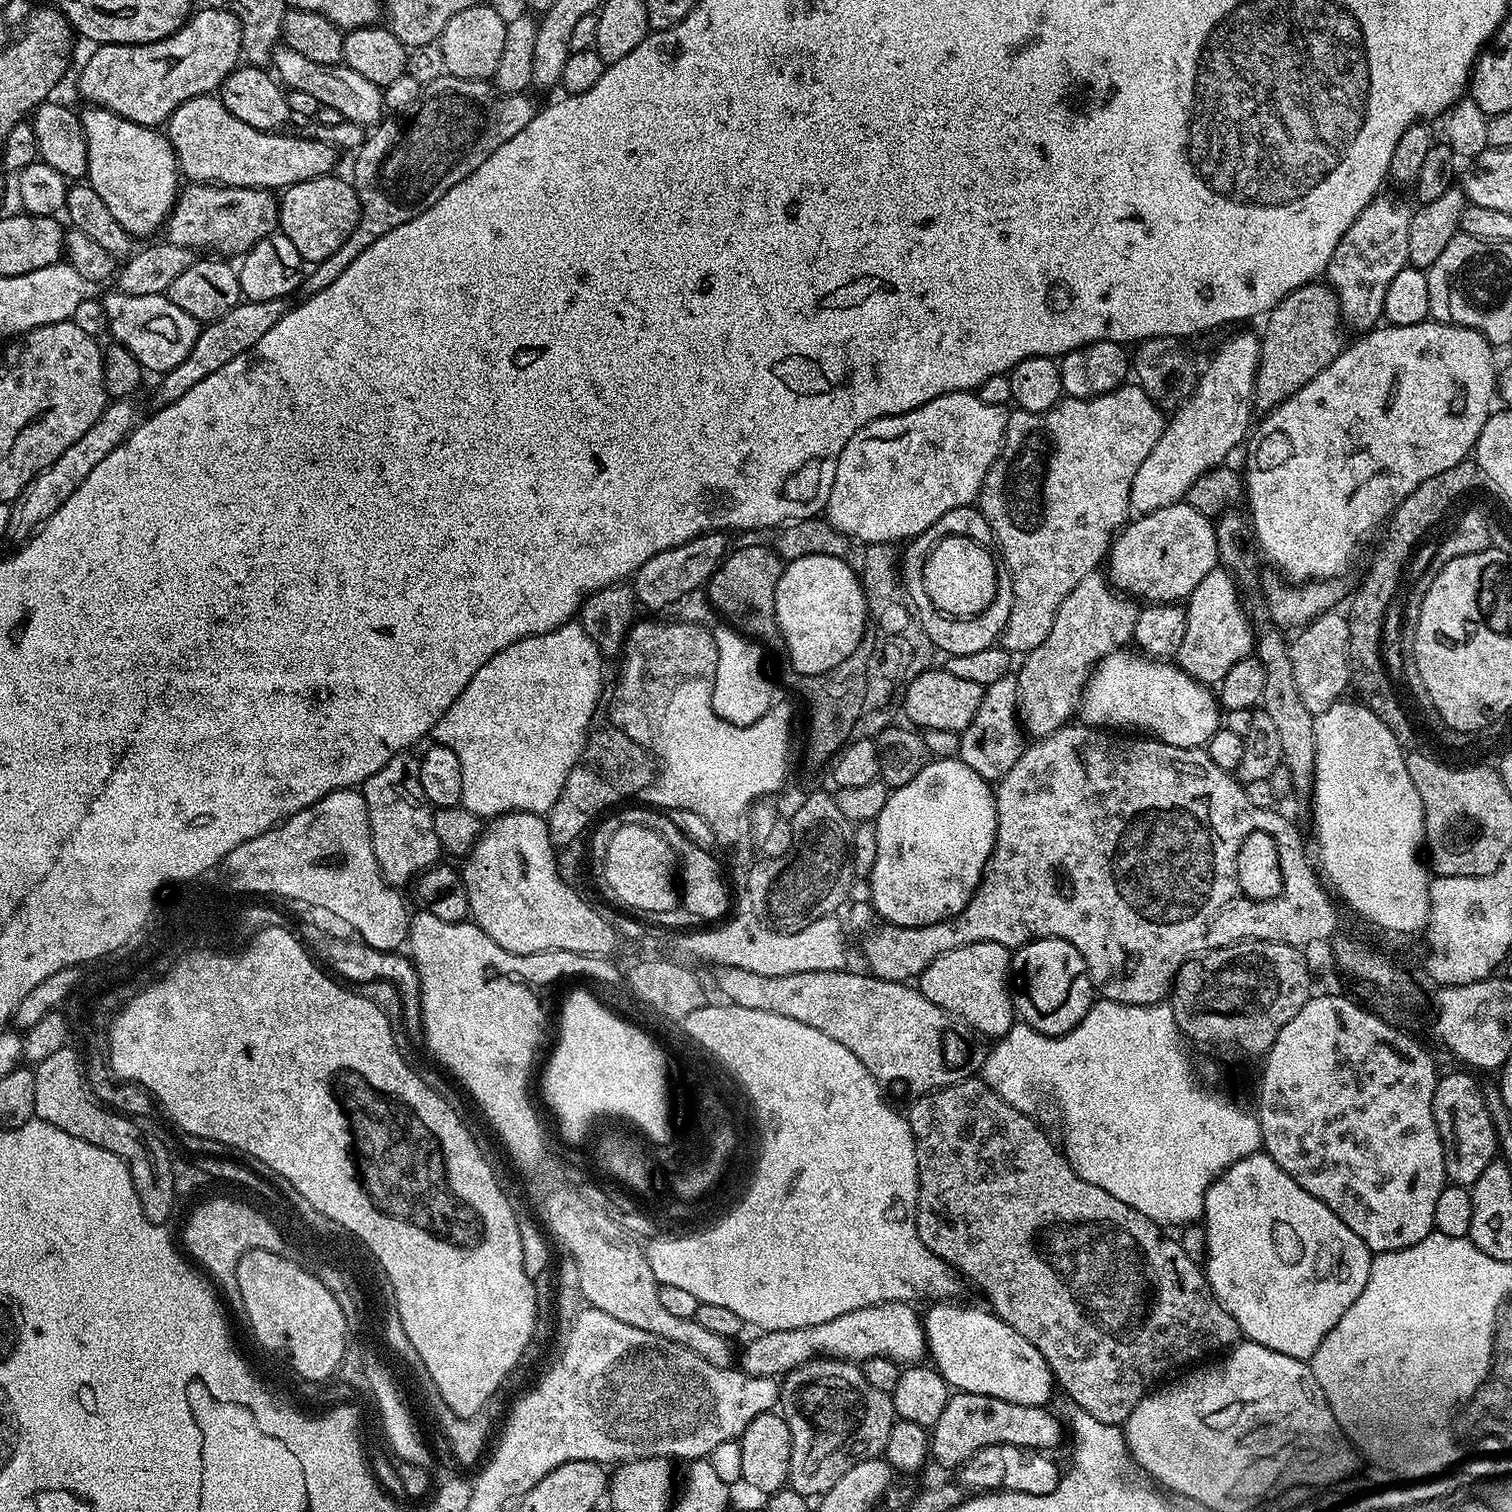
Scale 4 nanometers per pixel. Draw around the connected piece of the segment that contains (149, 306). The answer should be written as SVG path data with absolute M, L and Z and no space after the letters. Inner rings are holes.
M112 290L104 300L104 316L112 331L111 339L121 344L139 362L141 369L148 371L149 368L155 374L174 370L174 366L190 354L202 327L201 321L190 318L186 310L178 310L164 294L126 294Z

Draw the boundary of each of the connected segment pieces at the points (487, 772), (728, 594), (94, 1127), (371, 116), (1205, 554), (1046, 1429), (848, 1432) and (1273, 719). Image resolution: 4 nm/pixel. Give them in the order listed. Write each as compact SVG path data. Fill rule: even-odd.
M569 622L561 628L555 628L553 632L547 632L541 636L527 636L506 646L506 650L494 654L494 658L490 658L490 662L486 662L486 666L482 666L482 670L478 670L474 678L470 678L466 690L462 690L462 694L458 694L458 698L450 702L450 710L446 710L442 718L438 718L430 733L435 743L454 750L454 758L458 758L458 766L462 766L460 804L466 811L477 818L495 818L503 816L506 812L547 814L551 810L554 802L558 802L558 794L562 794L562 786L566 786L566 778L570 770L579 762L580 755L584 752L584 741L588 739L589 731L594 724L592 715L596 712L596 703L600 700L600 687L604 684L604 668L600 665L600 660L602 661L600 647L590 638L590 634L586 634L586 630L579 622Z
M750 544L738 549L735 547L725 557L706 585L708 601L717 613L762 614L760 626L754 626L752 630L752 638L764 644L768 642L777 650L783 647L783 641L779 638L777 630L774 592L777 590L777 582L783 572L783 565L783 559L769 545Z
M66 1046L62 1050L54 1050L50 1058L35 1065L35 1119L50 1122L50 1126L58 1126L58 1130L66 1130L66 1134L74 1134L74 1138L82 1138L82 1142L90 1142L90 1146L102 1146L102 1150L118 1154L118 1158L122 1158L130 1170L146 1218L155 1224L167 1225L172 1216L172 1207L178 1203L172 1173L173 1157L168 1157L167 1146L147 1136L133 1117L100 1103L82 1067L81 1053L77 1049L76 1052L72 1046Z
M280 46L272 53L271 67L285 89L306 90L306 94L318 98L320 104L338 110L338 114L342 114L344 121L363 126L375 126L385 115L384 93L381 88L374 86L374 82L362 78L362 74L350 70L342 62L339 64L310 62L308 58L302 58L302 54L298 54L293 48Z
M1177 502L1170 506L1162 506L1162 510L1137 515L1125 523L1117 532L1106 557L1106 579L1117 593L1148 604L1175 604L1187 601L1194 586L1198 586L1198 582L1202 582L1206 574L1218 567L1215 523L1204 518L1200 520L1200 528L1192 528L1188 532L1188 524L1184 519L1188 515L1192 516L1193 512L1188 503ZM1124 544L1128 544L1130 559L1149 560L1149 564L1144 564L1141 568L1120 564L1120 551L1123 550Z
M953 1391L938 1422L930 1428L930 1456L955 1469L965 1457L986 1442L1030 1442L1031 1447L1049 1450L1060 1440L1060 1420L1044 1406L1022 1406L986 1394Z
M817 1358L797 1365L779 1381L779 1415L783 1416L790 1430L790 1470L788 1484L805 1498L819 1497L830 1486L834 1486L838 1472L836 1455L841 1452L848 1458L860 1458L865 1455L864 1448L883 1449L886 1434L894 1419L891 1395L885 1389L870 1386L866 1374L862 1374L860 1364L843 1358Z
M1267 626L1255 633L1254 656L1259 660L1262 670L1266 674L1266 682L1262 685L1259 707L1266 714L1270 714L1270 722L1274 725L1274 731L1278 733L1278 743L1282 746L1282 768L1288 771L1292 784L1298 791L1304 794L1311 793L1312 781L1316 773L1316 743L1314 742L1314 726L1316 725L1314 714L1302 706L1302 700L1298 694L1298 688L1294 686L1294 668L1290 666L1289 641L1284 641L1285 633L1279 627Z

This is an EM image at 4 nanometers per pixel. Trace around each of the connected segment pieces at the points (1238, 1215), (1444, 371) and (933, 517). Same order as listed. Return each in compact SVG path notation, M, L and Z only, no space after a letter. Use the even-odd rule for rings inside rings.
M1255 1150L1246 1156L1233 1160L1208 1185L1208 1188L1204 1191L1202 1225L1205 1232L1202 1267L1204 1276L1208 1280L1208 1285L1212 1287L1216 1300L1232 1315L1234 1322L1240 1327L1241 1333L1247 1339L1258 1342L1270 1350L1278 1350L1282 1354L1290 1354L1301 1358L1311 1357L1329 1327L1335 1323L1352 1300L1363 1290L1367 1276L1370 1274L1374 1253L1367 1242L1358 1238L1358 1234L1354 1234L1354 1230L1350 1230L1350 1226L1346 1226L1346 1222L1342 1222L1342 1218L1338 1218L1338 1214L1334 1214L1334 1210L1330 1210L1330 1206L1326 1206L1321 1200L1314 1198L1314 1194L1302 1190L1302 1186L1298 1186L1298 1182L1294 1182L1294 1178L1290 1178L1290 1174L1282 1171L1271 1160L1268 1153L1263 1150Z
M1431 318L1414 326L1377 326L1356 338L1353 344L1351 341L1338 354L1338 358L1334 358L1334 362L1330 362L1330 366L1318 374L1318 378L1310 378L1302 390L1271 409L1257 428L1255 425L1247 441L1248 465L1242 469L1246 500L1248 498L1247 515L1259 555L1263 559L1265 556L1288 582L1328 582L1336 578L1332 576L1338 575L1351 562L1356 547L1376 527L1379 529L1391 517L1392 511L1409 494L1418 490L1422 482L1426 482L1426 478L1434 478L1434 474L1442 474L1442 470L1450 470L1450 466L1458 466L1458 462L1469 459L1482 426L1486 426L1488 417L1494 411L1492 396L1494 400L1498 392L1498 364L1496 368L1496 356L1492 352L1495 352L1494 345L1478 330L1457 324L1437 324Z
M951 392L945 396L934 398L906 414L897 416L883 416L877 420L871 420L842 450L838 457L838 466L834 470L834 486L830 490L828 507L826 509L826 519L833 528L838 529L843 536L850 536L853 540L867 546L869 544L890 544L895 545L896 540L907 542L914 536L921 536L928 528L935 528L938 518L942 514L950 514L950 510L955 508L969 507L979 497L980 487L990 470L990 466L998 458L1000 447L1004 445L1004 431L1008 425L1009 409L1005 406L990 406L982 402L979 395L972 392Z

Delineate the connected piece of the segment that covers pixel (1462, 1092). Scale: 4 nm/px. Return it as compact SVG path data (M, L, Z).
M1448 1072L1436 1081L1436 1089L1432 1098L1432 1113L1438 1126L1440 1142L1444 1147L1444 1175L1453 1184L1470 1186L1478 1178L1478 1174L1486 1168L1497 1155L1496 1131L1492 1121L1492 1111L1486 1106L1481 1081L1476 1081L1468 1072Z

